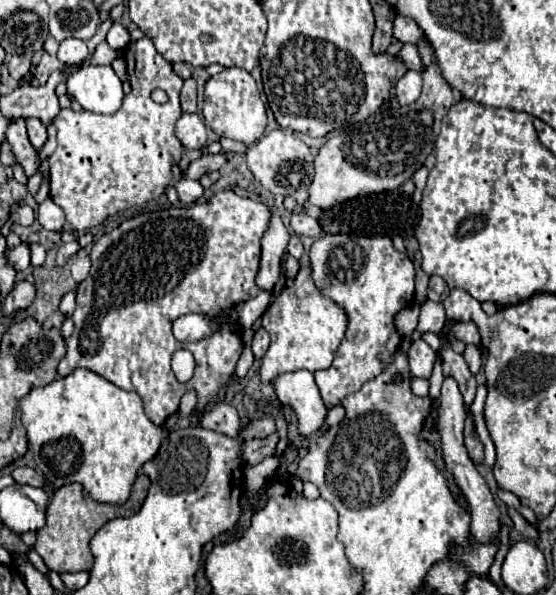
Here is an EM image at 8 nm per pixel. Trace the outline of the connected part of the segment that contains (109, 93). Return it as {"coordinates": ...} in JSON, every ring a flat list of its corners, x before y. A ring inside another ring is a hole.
{"coordinates":[[89,64,67,78,67,94,89,112,115,114,121,108,123,86,111,66]]}

